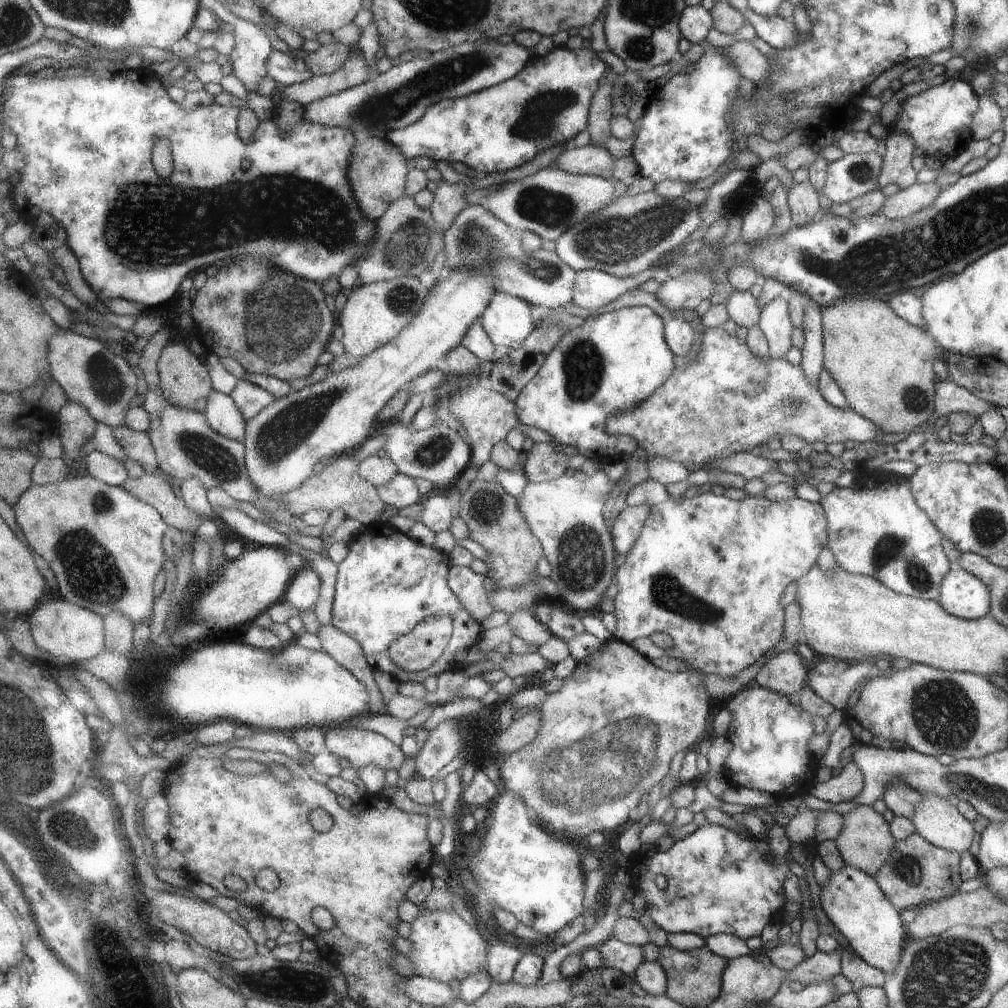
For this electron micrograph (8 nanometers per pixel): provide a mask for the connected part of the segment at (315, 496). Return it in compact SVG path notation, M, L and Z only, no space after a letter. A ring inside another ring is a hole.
M349 454L334 458L331 464L324 462L324 468L319 474L313 474L309 480L305 480L305 484L285 496L291 512L301 515L313 509L325 509L330 512L335 508L345 508L348 517L359 521L363 527L370 522L377 522L386 505L379 498L376 486L359 476L357 468L360 463L353 460Z

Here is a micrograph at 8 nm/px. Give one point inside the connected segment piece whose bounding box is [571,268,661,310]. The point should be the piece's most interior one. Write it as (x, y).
(594, 289)

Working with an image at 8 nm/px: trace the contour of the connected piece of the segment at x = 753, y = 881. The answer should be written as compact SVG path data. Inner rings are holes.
M778 818L775 822L775 824L765 825L765 834L763 834L763 838L765 838L765 840L758 840L751 833L751 836L747 837L745 834L737 832L737 830L733 832L733 830L729 830L729 828L725 828L725 826L706 823L705 826L699 827L691 835L675 841L671 848L665 850L664 852L655 850L652 857L649 857L648 854L642 852L640 855L633 858L626 867L626 874L630 877L631 886L634 888L635 892L639 892L643 896L643 900L645 900L645 912L648 913L648 916L651 918L653 924L657 926L657 928L665 931L666 934L694 933L706 940L711 936L726 933L739 936L739 938L746 940L747 938L759 937L759 932L761 932L761 930L763 930L769 922L782 918L781 908L783 908L783 892L781 892L781 884L783 884L785 876L787 876L788 867L786 864L789 864L790 860L792 860L791 854L789 854L791 840L788 840L787 836L785 836L785 828L780 826ZM767 852L770 852L771 856L777 856L778 861L776 863L773 862L773 858L768 860L766 858ZM657 876L663 876L663 878L666 879L664 883L665 888L663 888L663 890L661 890L661 888L659 888L659 884L657 884Z

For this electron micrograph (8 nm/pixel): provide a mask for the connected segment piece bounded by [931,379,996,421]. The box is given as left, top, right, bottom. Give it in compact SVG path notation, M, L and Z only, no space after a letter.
M937 379L935 382L932 421L939 416L949 415L953 412L965 412L969 416L979 418L983 412L993 412L995 410L996 407L993 404L969 394L965 388L953 384L948 379Z

